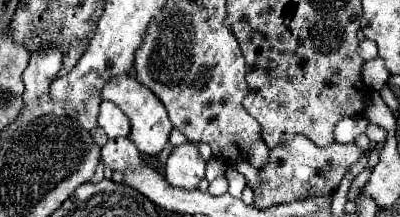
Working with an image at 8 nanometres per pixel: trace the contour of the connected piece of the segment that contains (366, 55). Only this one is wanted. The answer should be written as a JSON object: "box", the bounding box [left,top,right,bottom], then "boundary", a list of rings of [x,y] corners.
{"box":[359,38,377,60],"boundary":[[[365,38],[361,44],[359,44],[359,54],[363,60],[373,60],[377,58],[377,44],[369,38]]]}

